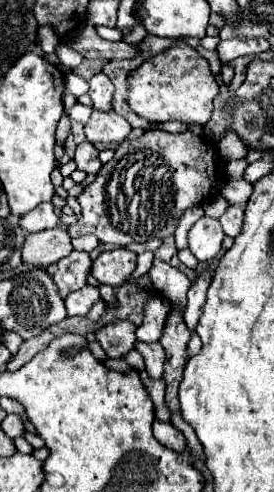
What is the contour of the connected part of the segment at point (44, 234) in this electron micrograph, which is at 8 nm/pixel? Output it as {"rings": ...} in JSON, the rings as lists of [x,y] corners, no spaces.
{"rings":[[[56,227],[56,229],[46,229],[26,235],[26,241],[22,245],[22,259],[26,263],[48,267],[58,263],[70,251],[72,251],[72,243],[68,231]]]}

